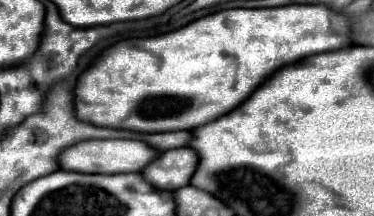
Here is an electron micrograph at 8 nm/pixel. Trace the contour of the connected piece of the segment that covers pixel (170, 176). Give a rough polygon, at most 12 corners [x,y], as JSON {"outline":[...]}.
{"outline":[[164,151],[142,171],[158,189],[188,185],[196,151]]}

